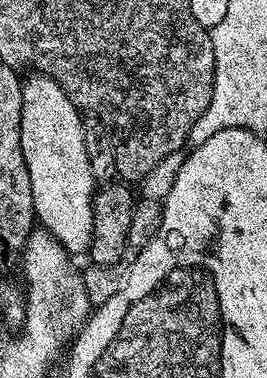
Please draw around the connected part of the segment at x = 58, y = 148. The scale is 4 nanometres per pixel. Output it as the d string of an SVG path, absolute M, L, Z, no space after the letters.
M35 73L23 81L21 91L21 155L25 155L25 167L29 167L29 187L33 187L33 207L36 222L46 229L55 242L68 254L86 254L93 239L93 199L97 182L89 171L89 155L85 155L85 131L81 111L61 91L53 79L43 73Z

